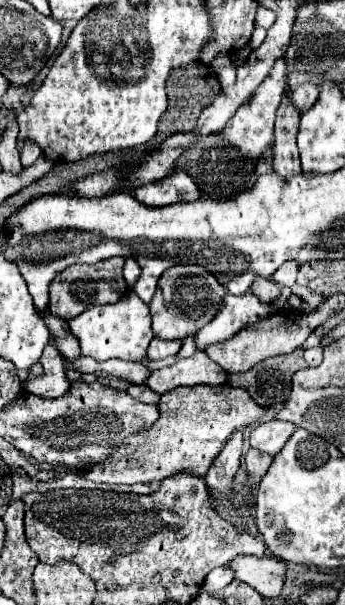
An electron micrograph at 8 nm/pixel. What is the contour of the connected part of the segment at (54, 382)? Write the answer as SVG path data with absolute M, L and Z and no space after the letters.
M47 344L43 350L43 356L39 360L45 368L43 376L29 374L25 382L25 390L33 392L41 398L55 398L63 396L69 390L69 380L65 378L65 362L59 350L53 344Z

